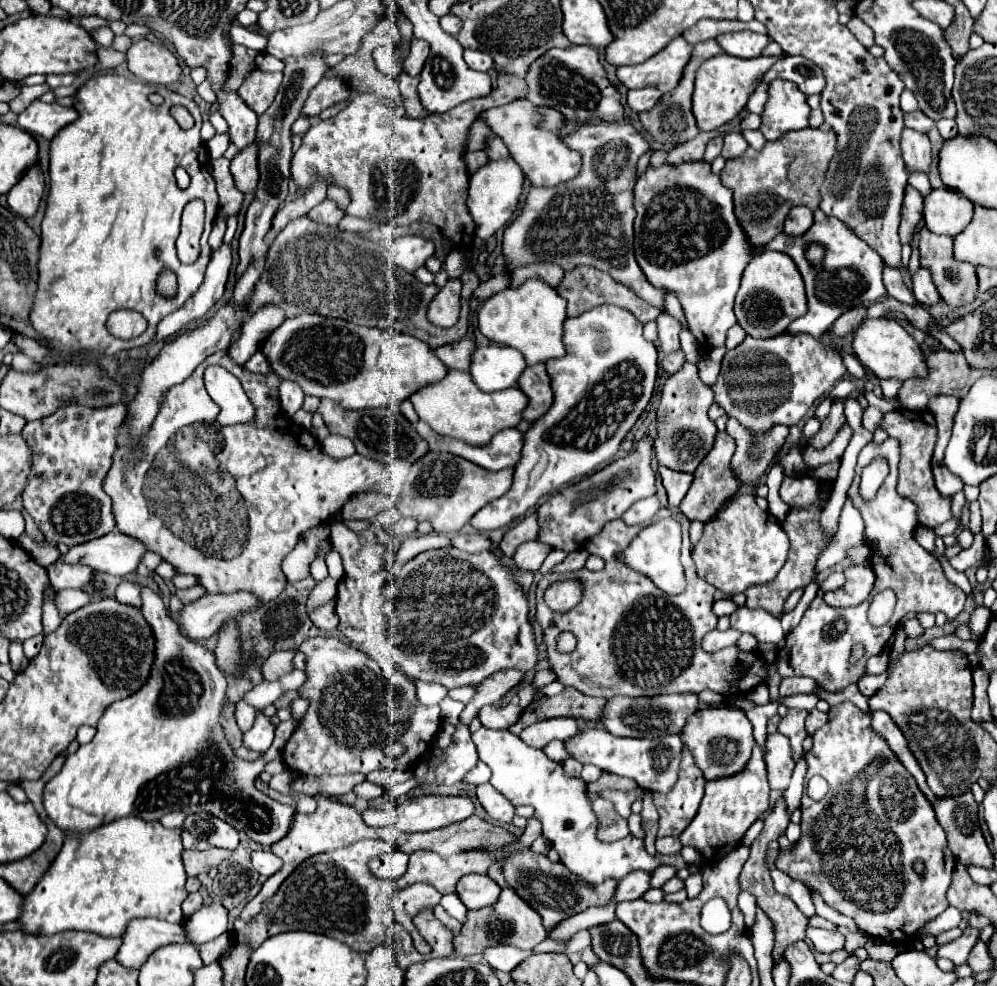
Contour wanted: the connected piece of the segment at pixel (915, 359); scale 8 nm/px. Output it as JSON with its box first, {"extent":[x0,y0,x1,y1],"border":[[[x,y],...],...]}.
{"extent":[852,317,926,381],"border":[[[880,317],[880,319],[864,319],[858,329],[852,333],[852,349],[854,355],[860,359],[862,365],[874,369],[878,379],[900,379],[906,381],[910,377],[924,377],[926,365],[924,355],[914,337],[894,319],[894,317]]]}

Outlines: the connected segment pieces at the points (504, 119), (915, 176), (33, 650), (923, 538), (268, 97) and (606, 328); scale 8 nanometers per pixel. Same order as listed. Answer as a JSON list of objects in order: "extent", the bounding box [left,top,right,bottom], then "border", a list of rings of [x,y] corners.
[{"extent":[480,101,582,187],"border":[[[520,101],[520,103],[510,103],[506,107],[488,109],[480,115],[486,119],[492,131],[504,139],[514,161],[520,165],[520,169],[524,171],[524,175],[530,179],[532,185],[556,187],[560,183],[574,179],[580,173],[582,157],[576,151],[566,149],[566,145],[562,145],[554,133],[542,131],[536,127],[540,115],[536,113],[536,105],[532,105],[530,101]]]},{"extent":[908,171,930,195],"border":[[[908,171],[908,185],[916,187],[922,195],[928,195],[930,193],[930,181],[928,181],[928,175],[922,173],[922,171]]]},{"extent":[23,635,44,660],"border":[[[36,635],[36,637],[32,637],[32,639],[28,639],[23,643],[24,653],[29,660],[40,653],[42,641],[44,641],[44,635]]]},{"extent":[916,527,936,553],"border":[[[918,527],[916,531],[916,541],[928,551],[928,553],[934,553],[934,547],[936,547],[936,533],[928,527]]]},{"extent":[238,69,282,115],"border":[[[254,69],[238,89],[238,95],[256,115],[262,115],[274,101],[280,83],[282,83],[282,73],[262,73]]]},{"extent":[470,305,658,533],"border":[[[600,305],[566,319],[562,341],[566,355],[546,361],[554,393],[552,407],[524,433],[522,459],[516,465],[510,491],[488,503],[470,521],[480,533],[506,527],[566,481],[608,463],[652,397],[658,353],[654,343],[642,337],[642,323],[630,311]]]}]

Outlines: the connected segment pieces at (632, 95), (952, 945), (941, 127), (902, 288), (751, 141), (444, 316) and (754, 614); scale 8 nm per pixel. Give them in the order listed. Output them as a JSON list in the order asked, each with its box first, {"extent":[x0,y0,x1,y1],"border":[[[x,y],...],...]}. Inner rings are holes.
[{"extent":[628,89,662,113],"border":[[[632,89],[628,91],[628,105],[632,111],[640,113],[640,111],[648,111],[656,105],[656,101],[662,97],[662,93],[658,89]]]},{"extent":[938,927,978,965],"border":[[[968,927],[968,929],[964,929],[964,933],[958,939],[954,939],[946,945],[940,945],[938,947],[938,957],[946,957],[954,965],[962,965],[962,963],[966,963],[966,957],[970,953],[972,945],[976,943],[976,939],[978,939],[978,931]]]},{"extent":[936,119,958,139],"border":[[[940,119],[940,121],[936,121],[936,127],[938,127],[938,131],[940,131],[940,135],[944,139],[950,139],[950,137],[956,137],[958,135],[958,129],[956,129],[954,119]]]},{"extent":[884,267,918,305],"border":[[[884,267],[884,285],[886,285],[886,291],[888,291],[890,297],[894,297],[898,301],[904,301],[908,305],[918,305],[914,295],[912,295],[912,291],[904,285],[900,271]]]},{"extent":[742,131,766,149],"border":[[[742,131],[742,137],[748,141],[748,145],[752,149],[762,149],[762,145],[766,143],[766,139],[760,135],[760,131]]]},{"extent":[428,277,460,327],"border":[[[450,277],[428,307],[428,321],[438,327],[452,327],[460,313],[460,277]]]},{"extent":[730,607,784,645],"border":[[[740,607],[734,617],[730,617],[732,627],[742,633],[752,633],[760,643],[778,645],[784,639],[784,631],[780,627],[780,619],[762,611]]]}]

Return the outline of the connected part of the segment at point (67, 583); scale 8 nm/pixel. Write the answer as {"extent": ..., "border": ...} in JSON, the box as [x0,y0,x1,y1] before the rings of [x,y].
{"extent":[48,561,94,589],"border":[[[56,561],[48,567],[48,575],[58,589],[86,589],[94,581],[94,569],[82,563]]]}

